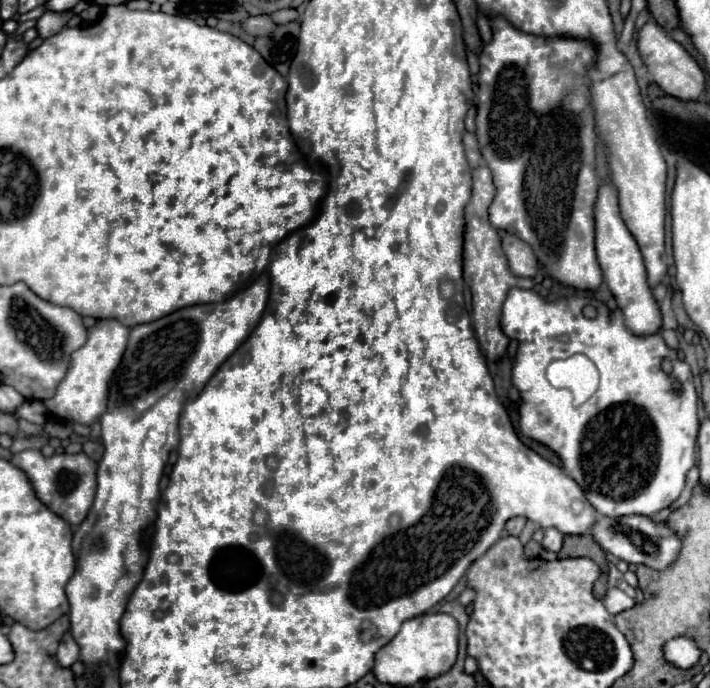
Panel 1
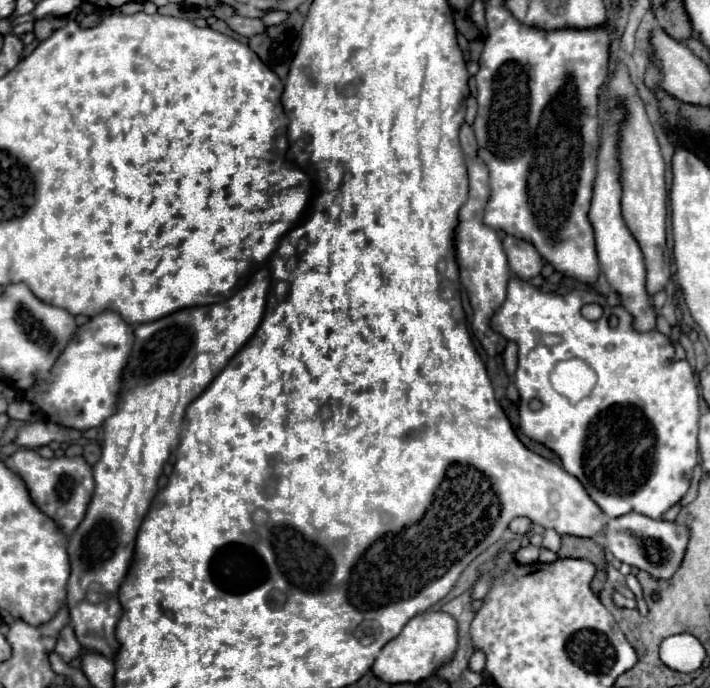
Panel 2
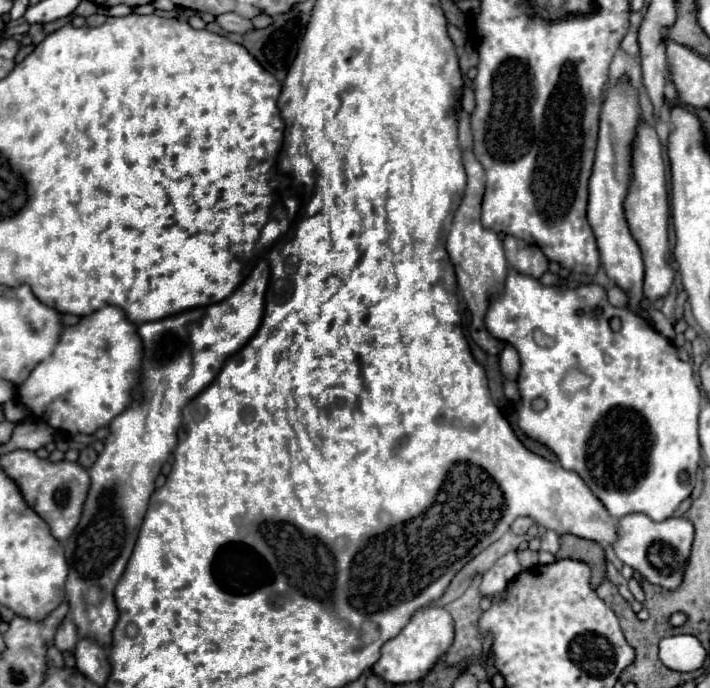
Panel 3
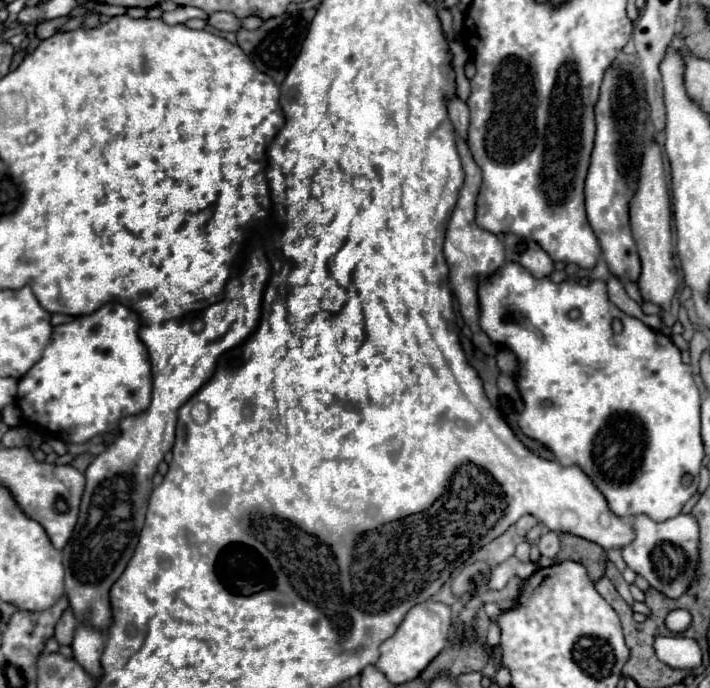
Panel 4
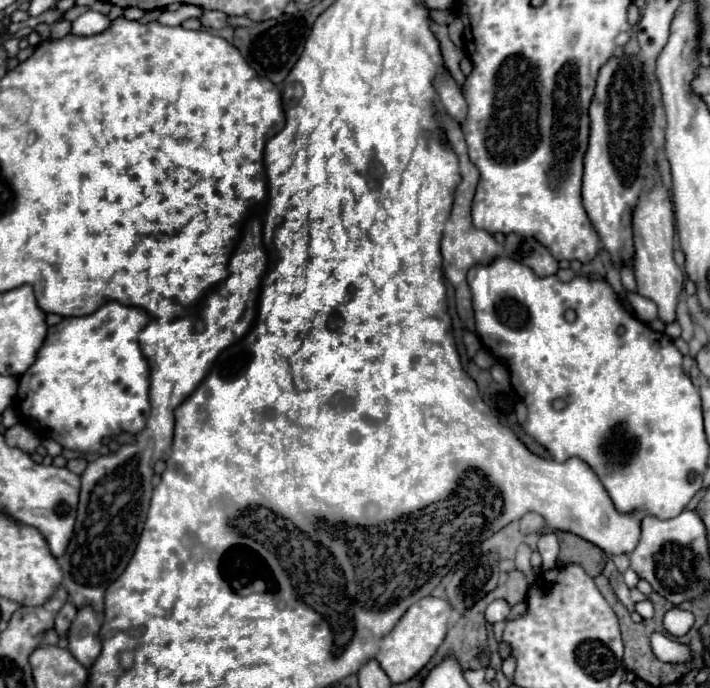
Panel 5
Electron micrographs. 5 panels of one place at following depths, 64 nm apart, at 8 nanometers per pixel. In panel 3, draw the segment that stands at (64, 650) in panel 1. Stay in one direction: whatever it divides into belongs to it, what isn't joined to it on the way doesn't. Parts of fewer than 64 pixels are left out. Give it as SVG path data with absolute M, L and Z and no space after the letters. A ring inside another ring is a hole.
M66 616L60 624L60 628L56 630L56 638L54 638L54 644L60 652L64 650L74 650L76 646L76 640L78 640L78 630L74 626L74 622Z

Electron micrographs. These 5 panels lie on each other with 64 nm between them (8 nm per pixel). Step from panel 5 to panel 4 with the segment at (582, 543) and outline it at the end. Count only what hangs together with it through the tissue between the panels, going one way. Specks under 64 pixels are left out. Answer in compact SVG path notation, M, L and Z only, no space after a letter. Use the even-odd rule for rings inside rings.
M560 534L560 552L556 556L556 562L564 562L564 560L580 562L588 570L594 582L602 578L604 568L606 568L604 548L574 534Z

